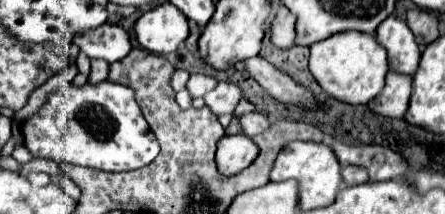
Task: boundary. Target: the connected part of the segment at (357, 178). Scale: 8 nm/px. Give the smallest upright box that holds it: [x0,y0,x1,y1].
[343,164,369,186]

